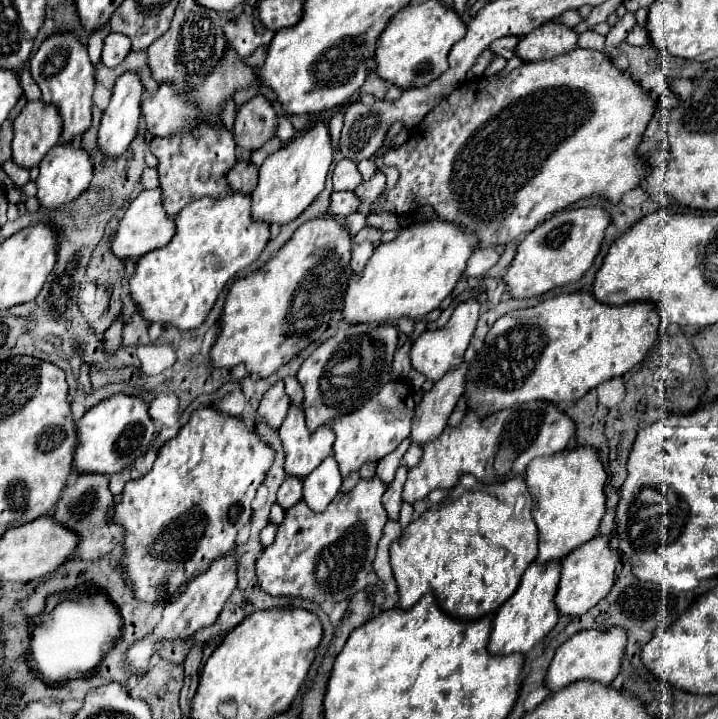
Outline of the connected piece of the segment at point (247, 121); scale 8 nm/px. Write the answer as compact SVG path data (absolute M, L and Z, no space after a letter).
M256 95L250 101L236 107L236 121L232 133L238 147L256 151L266 141L276 137L276 129L278 119L274 107L264 95Z

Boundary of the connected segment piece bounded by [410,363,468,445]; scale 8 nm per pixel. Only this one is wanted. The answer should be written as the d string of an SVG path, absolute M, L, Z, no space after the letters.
M462 363L458 369L446 373L446 377L434 383L430 393L422 397L422 403L416 407L416 415L412 421L412 443L426 445L446 429L446 421L464 393L466 369L468 365Z

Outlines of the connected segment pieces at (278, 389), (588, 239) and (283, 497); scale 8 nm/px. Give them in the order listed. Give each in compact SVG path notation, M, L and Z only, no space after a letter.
M278 381L262 399L260 409L258 409L258 417L260 421L266 421L270 425L270 429L278 429L288 413L290 407L290 399L284 393L284 385L282 381Z
M602 207L564 209L548 217L518 243L516 255L502 277L508 287L508 297L538 297L554 287L578 281L590 269L594 257L598 255L608 225L610 215Z
M286 477L284 483L280 485L280 491L278 491L278 499L276 503L288 511L296 501L302 499L302 479L298 477Z

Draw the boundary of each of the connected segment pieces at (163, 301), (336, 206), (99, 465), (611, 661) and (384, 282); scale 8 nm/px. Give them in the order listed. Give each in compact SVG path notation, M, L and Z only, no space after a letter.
M228 193L224 199L210 199L210 197L196 199L174 217L174 223L176 223L176 233L172 241L166 247L146 253L144 257L138 259L136 271L130 277L130 297L148 323L160 323L164 327L172 325L180 331L188 331L200 327L200 323L208 317L224 285L232 277L236 277L236 273L240 273L260 257L260 253L268 243L270 227L252 221L250 195L242 193Z
M352 191L332 193L328 213L332 213L334 217L346 217L346 215L358 211L358 205L360 205L360 199Z
M114 395L94 405L76 423L78 443L74 449L74 467L80 473L118 473L132 465L140 455L148 451L154 441L154 425L148 417L148 405L140 397Z
M612 627L606 631L586 629L586 631L572 635L566 643L562 643L556 649L556 655L546 673L546 687L550 691L558 691L562 687L568 687L570 683L584 681L584 679L598 681L602 685L610 685L620 671L624 647L626 647L626 631L618 629L618 627Z
M440 219L402 229L394 241L374 249L362 275L350 279L342 307L344 321L354 325L394 325L400 317L416 321L428 315L452 293L476 247L478 239L474 235Z

